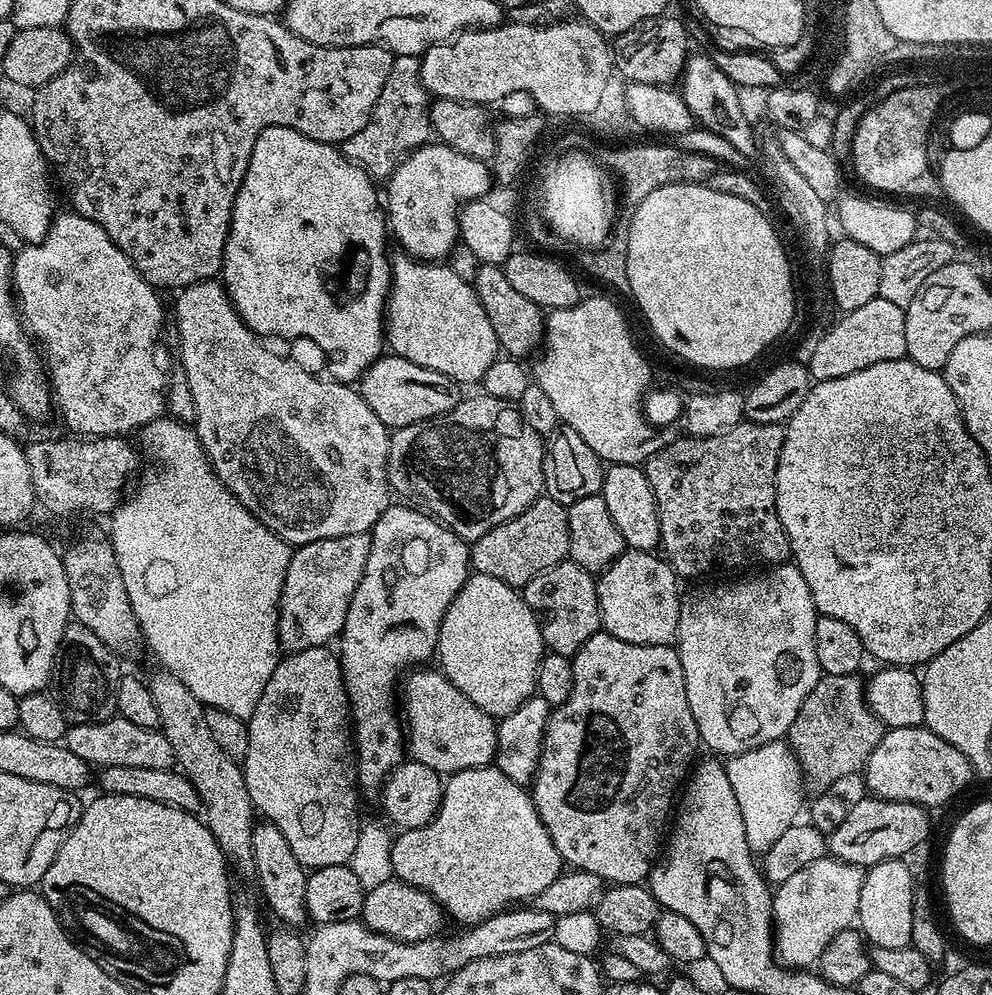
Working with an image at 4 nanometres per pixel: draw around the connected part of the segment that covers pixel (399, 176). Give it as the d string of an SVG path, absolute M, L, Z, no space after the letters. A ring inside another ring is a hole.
M429 142L408 153L386 182L386 220L391 235L407 255L425 262L440 262L452 252L461 235L461 209L487 197L493 173L475 155L459 152L443 142Z

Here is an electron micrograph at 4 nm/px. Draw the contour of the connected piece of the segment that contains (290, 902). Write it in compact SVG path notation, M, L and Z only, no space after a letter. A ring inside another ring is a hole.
M267 822L257 823L252 830L252 849L256 863L254 879L260 883L260 892L264 895L269 910L280 919L277 921L285 925L307 925L309 923L306 910L308 872L304 865L298 862L298 858L294 858L294 850L290 850L290 842L286 842L282 830L278 830L278 826Z

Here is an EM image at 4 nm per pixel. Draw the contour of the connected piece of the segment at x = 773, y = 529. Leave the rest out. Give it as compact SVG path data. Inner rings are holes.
M741 422L713 436L676 438L643 465L656 499L663 555L677 577L704 576L715 568L767 570L789 563L788 535L776 509L776 467L784 430L784 424Z

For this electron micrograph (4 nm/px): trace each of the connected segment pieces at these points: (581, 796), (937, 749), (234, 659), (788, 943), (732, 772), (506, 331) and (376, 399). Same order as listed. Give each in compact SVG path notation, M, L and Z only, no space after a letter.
M601 630L595 632L580 647L576 655L571 657L571 662L574 670L574 690L570 690L570 698L566 698L564 704L557 704L551 709L548 724L544 728L544 747L540 750L540 767L536 769L535 777L530 785L530 795L565 865L599 876L601 881L612 886L639 884L647 881L649 872L652 871L661 855L662 841L665 839L666 829L674 812L674 801L677 799L678 789L685 783L697 759L696 747L699 749L702 744L698 726L694 722L694 714L690 710L690 702L686 698L686 678L682 670L680 653L672 644L622 642L622 638L614 638L610 633Z
M927 726L918 728L889 728L884 736L874 746L874 750L869 754L867 762L862 769L864 784L871 795L878 796L882 800L897 800L898 802L910 802L918 804L925 810L933 810L939 804L944 804L947 800L952 800L968 784L968 779L973 779L974 773L970 762L950 742L938 738Z
M161 418L144 425L139 429L139 447L143 455L152 459L153 468L148 468L139 477L140 485L132 497L121 503L115 512L111 513L112 536L110 543L116 555L116 565L122 570L122 582L126 582L126 594L132 603L134 614L140 623L143 643L161 660L163 667L172 675L177 676L188 687L190 694L198 698L205 709L217 708L226 710L226 714L234 714L248 721L254 714L254 706L258 706L258 698L262 698L262 690L266 690L266 682L270 682L270 674L274 674L276 663L282 659L282 649L278 638L278 622L280 621L280 595L282 582L286 578L286 566L290 566L293 549L278 534L271 532L234 494L217 478L208 461L204 448L200 445L195 431L187 423L176 418Z
M825 858L810 862L778 885L772 898L772 918L779 959L796 970L815 965L822 950L830 946L830 938L857 923L863 881L864 872L855 864Z
M777 742L767 744L761 748L755 748L749 752L743 752L740 756L731 757L727 761L726 767L728 769L728 777L730 778L730 786L734 786L734 798L738 798L738 810L742 810L742 822L746 826L746 842L752 847L753 853L762 854L766 850L770 850L770 846L774 846L774 842L778 842L779 836L799 817L796 815L800 812L800 780L802 784L802 772L798 767L798 757L787 743Z
M480 264L477 269L474 279L476 297L478 302L482 302L482 310L486 310L486 318L490 318L490 326L494 326L496 341L501 349L513 358L525 358L532 351L535 353L544 342L545 313L534 302L530 302L530 298L518 294L510 282L506 282L506 274L501 265Z
M395 354L381 355L360 377L358 391L366 406L370 406L370 410L374 410L374 414L378 414L378 418L390 430L405 428L435 416L445 416L462 399L461 385L455 380L446 378L446 374L438 374L438 370L418 366L418 362L410 362Z

